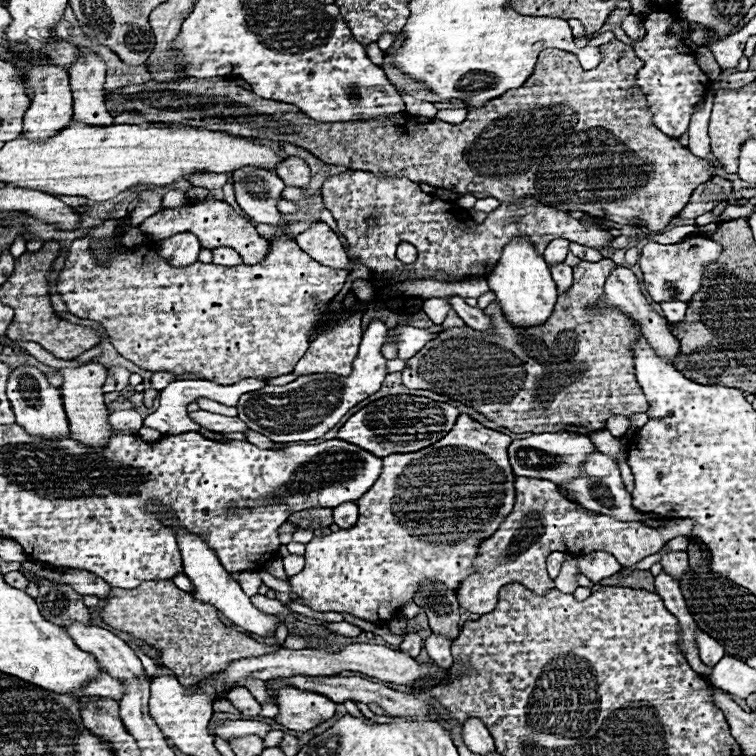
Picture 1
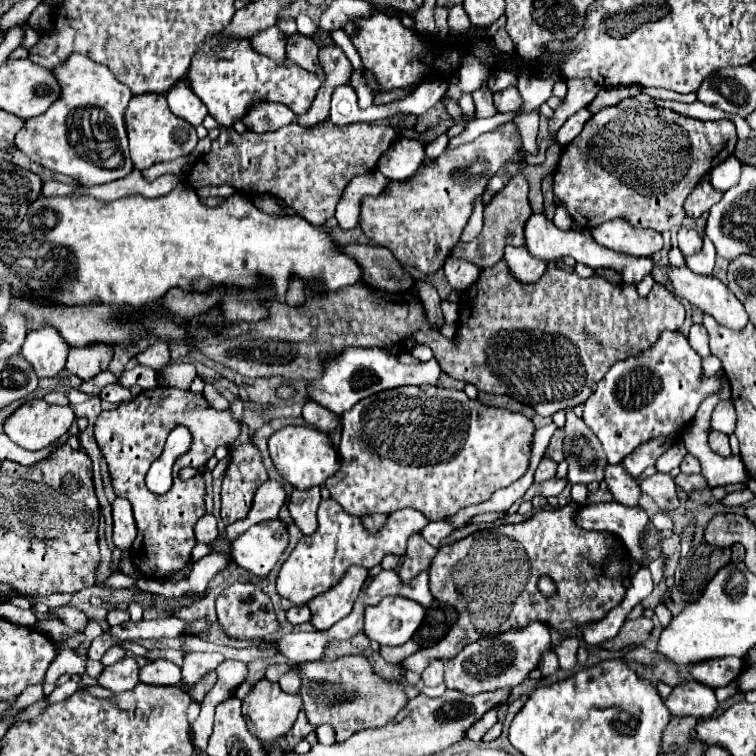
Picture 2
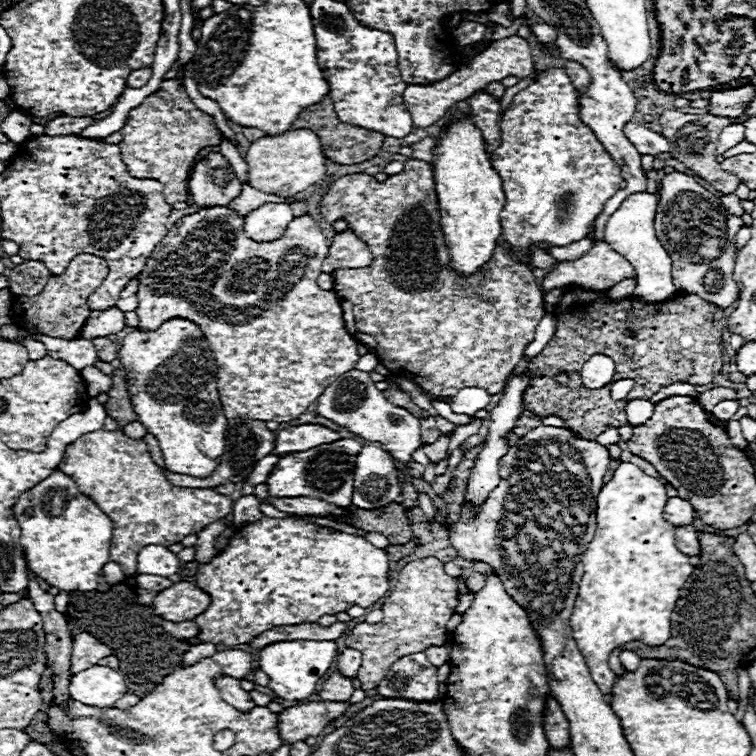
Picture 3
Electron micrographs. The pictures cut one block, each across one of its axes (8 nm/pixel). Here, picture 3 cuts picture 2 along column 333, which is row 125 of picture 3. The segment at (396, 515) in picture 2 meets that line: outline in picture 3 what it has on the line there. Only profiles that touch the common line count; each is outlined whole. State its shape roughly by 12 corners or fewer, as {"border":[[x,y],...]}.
{"border":[[564,68],[518,92],[490,160],[506,248],[566,246],[620,190]]}

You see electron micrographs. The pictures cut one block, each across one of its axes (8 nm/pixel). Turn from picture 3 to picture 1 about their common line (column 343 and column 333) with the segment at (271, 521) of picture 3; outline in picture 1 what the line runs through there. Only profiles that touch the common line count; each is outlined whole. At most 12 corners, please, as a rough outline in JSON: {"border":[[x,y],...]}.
{"border":[[468,414],[390,454],[292,592],[388,624],[456,592],[514,508],[508,434]]}

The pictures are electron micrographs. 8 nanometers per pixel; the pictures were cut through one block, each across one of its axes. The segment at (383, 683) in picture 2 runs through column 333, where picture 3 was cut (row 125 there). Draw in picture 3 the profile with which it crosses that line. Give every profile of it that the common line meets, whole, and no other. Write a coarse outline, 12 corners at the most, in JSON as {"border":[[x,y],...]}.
{"border":[[664,110],[672,158],[722,194],[740,180],[716,162],[732,118]]}

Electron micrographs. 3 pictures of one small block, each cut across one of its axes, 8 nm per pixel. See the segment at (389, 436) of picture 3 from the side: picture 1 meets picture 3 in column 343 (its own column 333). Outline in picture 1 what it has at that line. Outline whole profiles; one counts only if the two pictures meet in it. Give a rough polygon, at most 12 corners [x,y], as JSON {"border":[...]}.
{"border":[[370,320],[352,376],[302,376],[240,396],[272,442],[322,438],[382,386],[388,326]]}

